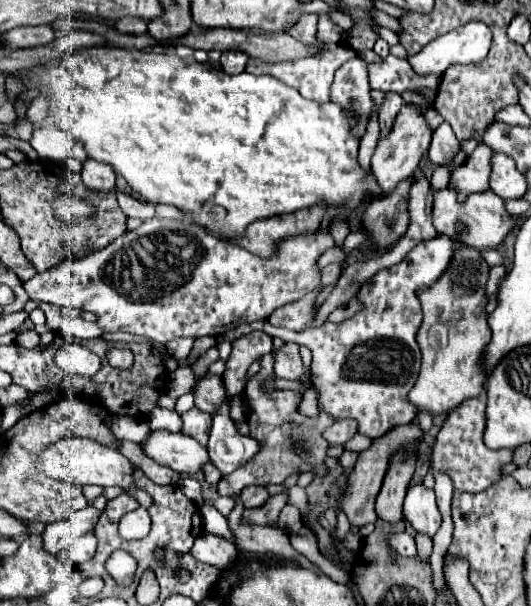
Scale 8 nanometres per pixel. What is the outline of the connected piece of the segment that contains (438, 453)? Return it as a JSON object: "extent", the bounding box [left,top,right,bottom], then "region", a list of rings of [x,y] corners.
{"extent":[432,398,512,492],"region":[[[470,398],[466,402],[462,402],[458,408],[454,408],[448,418],[444,420],[438,436],[436,436],[436,444],[434,444],[434,454],[432,454],[432,468],[446,472],[452,482],[454,488],[462,490],[462,492],[482,492],[486,490],[490,484],[500,480],[500,466],[508,464],[512,460],[512,450],[490,450],[484,446],[482,442],[482,434],[484,434],[484,400],[482,398]]]}

